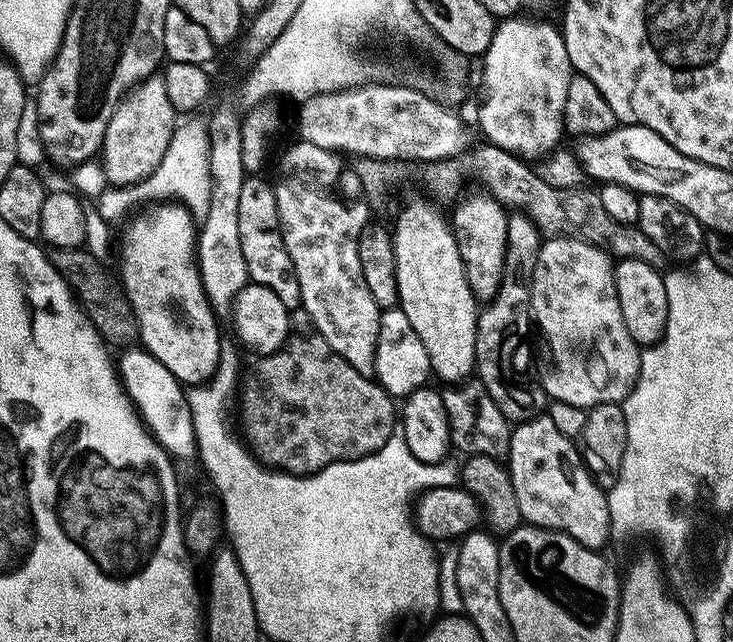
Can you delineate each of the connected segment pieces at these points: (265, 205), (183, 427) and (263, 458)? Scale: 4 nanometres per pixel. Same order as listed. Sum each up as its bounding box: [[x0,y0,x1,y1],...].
[[238,174,301,310],[118,348,196,459],[238,334,398,476]]

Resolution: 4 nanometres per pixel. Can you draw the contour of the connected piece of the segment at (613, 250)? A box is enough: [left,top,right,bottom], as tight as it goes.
[457,143,658,265]

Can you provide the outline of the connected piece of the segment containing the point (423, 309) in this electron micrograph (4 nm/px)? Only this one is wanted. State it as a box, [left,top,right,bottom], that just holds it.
[392,204,478,386]

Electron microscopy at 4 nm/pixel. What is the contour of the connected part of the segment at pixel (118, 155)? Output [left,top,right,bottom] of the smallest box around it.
[102,74,178,185]

